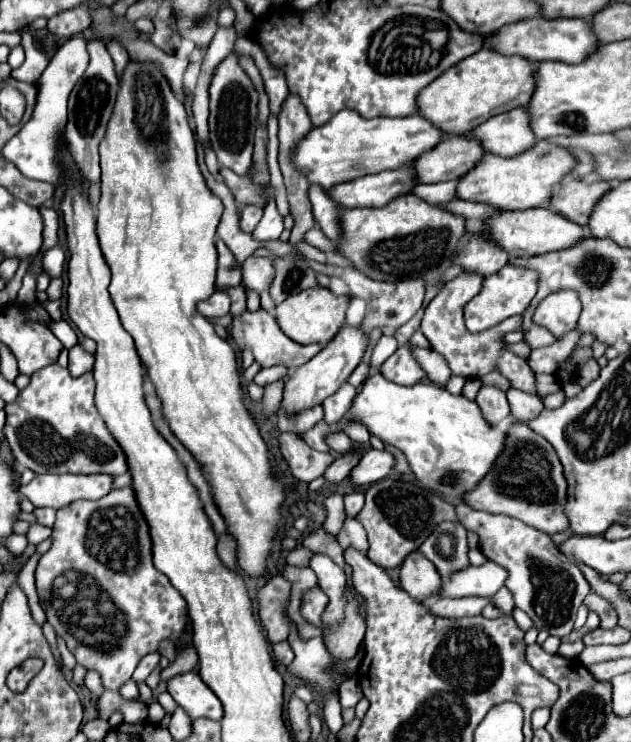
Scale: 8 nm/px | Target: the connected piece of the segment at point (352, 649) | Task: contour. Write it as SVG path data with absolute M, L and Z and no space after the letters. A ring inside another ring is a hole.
M350 591L348 593L348 605L346 605L346 619L344 623L340 625L338 631L326 635L326 647L330 651L330 655L336 659L336 661L350 661L356 653L358 653L358 647L364 639L364 619L358 615L356 607L356 599L352 597Z

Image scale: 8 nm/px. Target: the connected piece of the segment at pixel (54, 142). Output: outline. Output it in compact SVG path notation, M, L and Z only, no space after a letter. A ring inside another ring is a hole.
M76 35L58 47L50 65L42 73L42 77L36 85L38 95L36 95L36 105L34 105L34 113L32 113L30 121L24 123L24 127L2 149L4 157L10 163L14 163L26 177L38 179L38 181L48 181L48 183L56 183L60 179L58 141L60 141L64 125L66 125L66 101L68 101L68 95L74 89L76 81L84 75L88 61L90 61L90 57L86 51L86 39Z

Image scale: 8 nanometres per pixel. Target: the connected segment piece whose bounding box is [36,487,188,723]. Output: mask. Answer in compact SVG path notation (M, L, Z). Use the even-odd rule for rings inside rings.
M132 487L112 489L98 501L74 501L72 505L58 509L56 523L52 527L52 547L42 555L36 569L36 589L40 605L48 623L56 629L76 657L78 665L94 669L102 675L106 691L96 705L98 719L108 721L112 713L122 713L126 723L140 723L148 719L148 705L142 701L130 701L120 697L118 689L132 677L140 659L152 651L158 651L162 641L178 643L188 623L188 607L184 597L172 587L170 579L152 565L152 543L148 525L136 503ZM106 601L112 601L120 615L126 619L126 631L118 631L118 617L106 617Z

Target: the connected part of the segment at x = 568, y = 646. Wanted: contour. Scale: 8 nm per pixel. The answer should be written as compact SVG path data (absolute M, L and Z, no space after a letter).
M562 641L560 643L560 647L558 647L558 655L564 655L564 657L576 657L580 651L584 649L584 645L582 645L582 641L574 641L574 643L570 643L570 641Z

